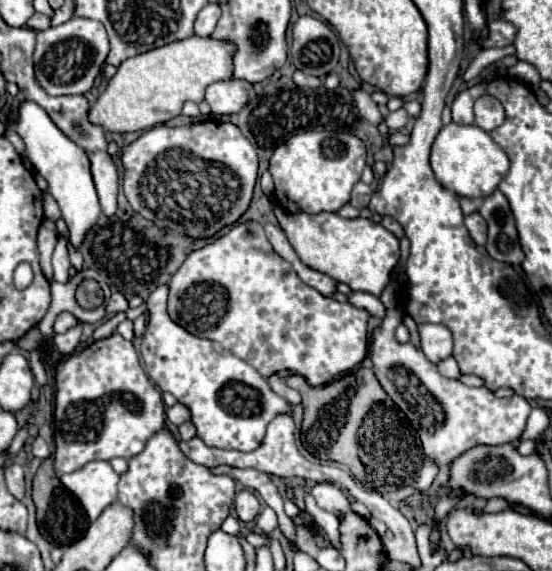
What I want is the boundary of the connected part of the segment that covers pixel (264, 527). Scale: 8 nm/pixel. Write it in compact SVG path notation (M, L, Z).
M266 506L266 508L260 512L260 516L256 518L256 524L258 524L258 528L260 528L260 532L262 532L264 536L270 536L270 530L274 530L274 528L278 526L278 520L276 520L274 510Z

